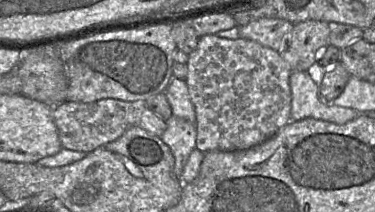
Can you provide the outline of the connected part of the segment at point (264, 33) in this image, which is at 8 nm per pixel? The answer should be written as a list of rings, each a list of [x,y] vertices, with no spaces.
[[[260,18],[240,27],[240,38],[258,42],[282,55],[294,25],[284,19]]]

